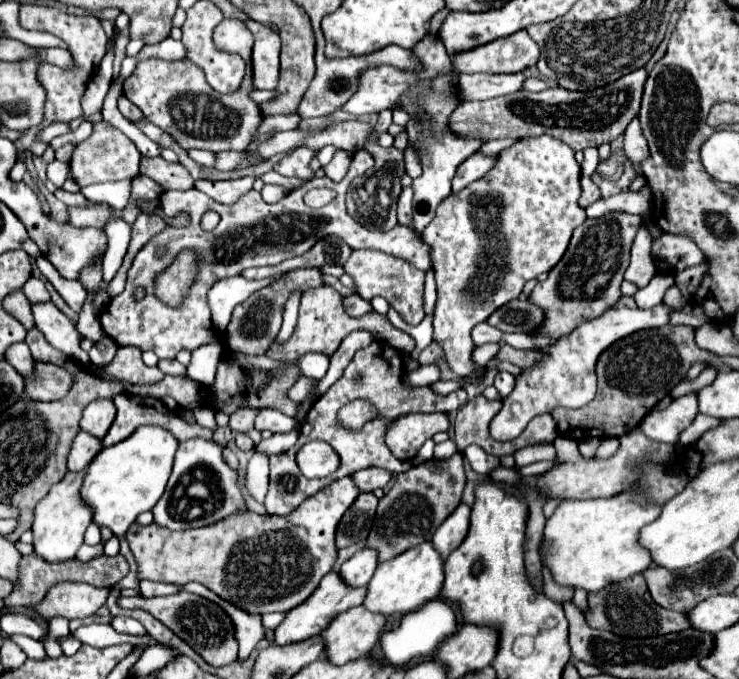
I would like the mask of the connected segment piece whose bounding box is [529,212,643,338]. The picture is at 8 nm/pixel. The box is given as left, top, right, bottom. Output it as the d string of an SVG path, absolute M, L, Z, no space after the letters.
M609 212L595 220L585 220L575 228L571 244L561 262L549 272L549 278L535 286L529 300L545 308L545 324L539 334L561 338L581 326L585 320L593 320L605 310L617 304L623 272L629 266L629 250L633 238L641 226L641 216L623 212Z

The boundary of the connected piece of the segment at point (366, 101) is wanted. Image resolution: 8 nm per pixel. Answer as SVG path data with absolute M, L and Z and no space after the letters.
M389 66L371 68L369 72L361 74L359 90L343 106L343 110L355 116L393 110L401 92L405 92L405 88L413 84L413 80L415 78L411 74L405 74L397 68L389 68Z

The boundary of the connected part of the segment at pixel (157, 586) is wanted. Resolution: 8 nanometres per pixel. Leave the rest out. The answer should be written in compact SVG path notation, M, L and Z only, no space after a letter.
M143 580L143 582L139 584L139 590L143 597L152 598L175 594L175 592L181 590L181 586L177 586L177 584L167 584L167 582Z

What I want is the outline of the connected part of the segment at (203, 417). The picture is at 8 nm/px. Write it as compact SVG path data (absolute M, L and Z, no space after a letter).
M197 408L197 410L193 410L193 416L195 416L195 422L197 424L201 424L201 426L207 426L207 428L211 428L211 430L215 430L215 412L211 410L211 408Z

